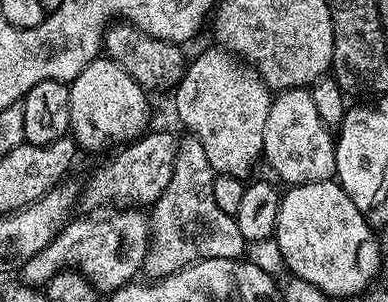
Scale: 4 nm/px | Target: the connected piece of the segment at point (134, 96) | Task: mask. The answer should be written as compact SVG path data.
M98 57L94 61L90 61L90 65L86 65L86 69L82 69L82 73L78 73L78 77L72 80L68 89L68 96L70 97L70 121L68 125L71 138L75 139L77 148L84 150L85 147L88 151L96 151L99 147L108 147L111 143L120 145L125 141L131 140L133 137L139 136L145 130L144 122L148 119L148 99L144 95L147 95L145 88L140 87L138 81L134 81L134 77L130 77L130 73L126 73L126 69L122 69L114 60L107 57Z

